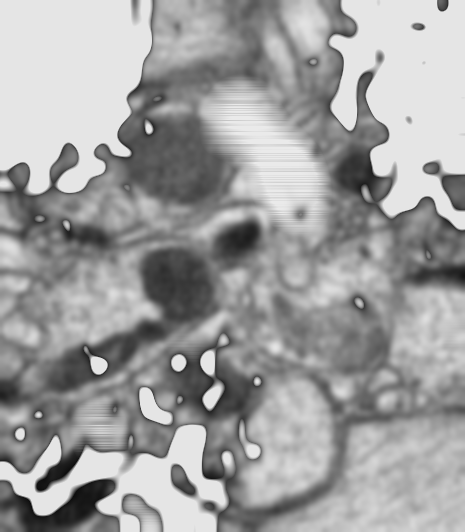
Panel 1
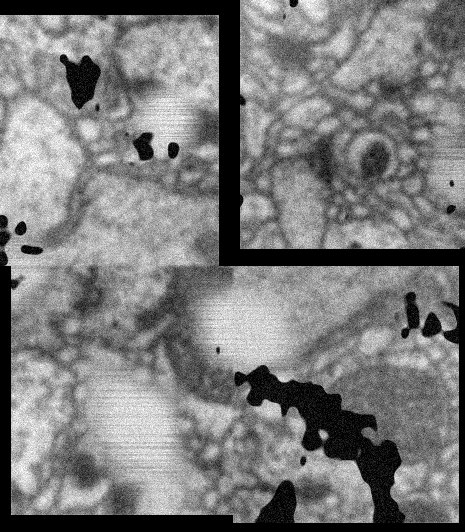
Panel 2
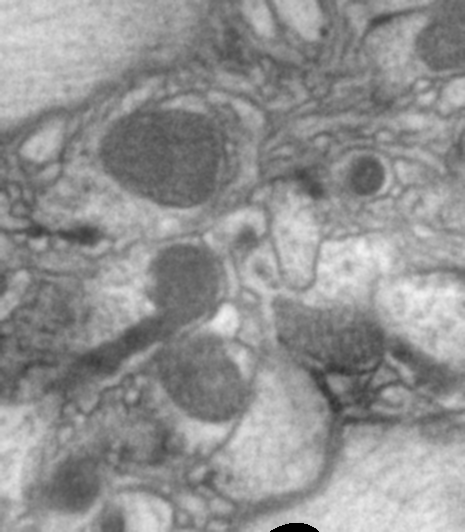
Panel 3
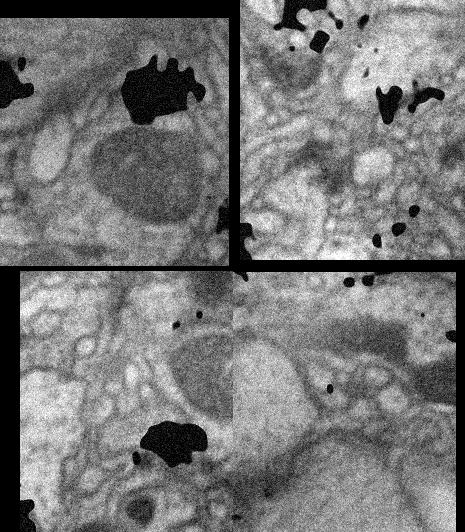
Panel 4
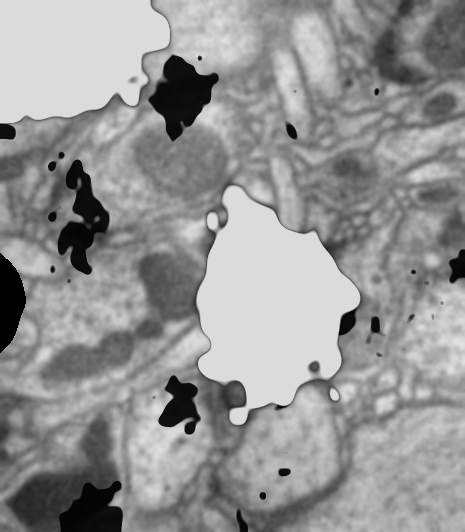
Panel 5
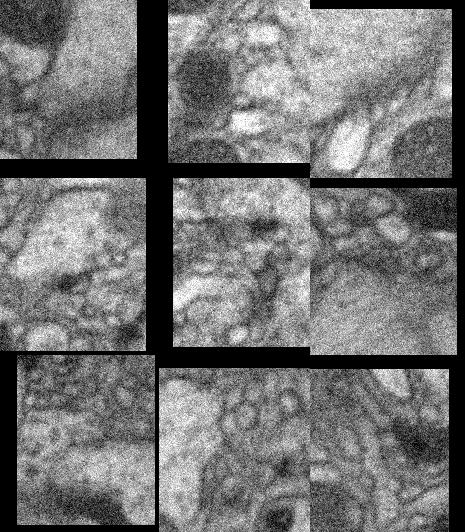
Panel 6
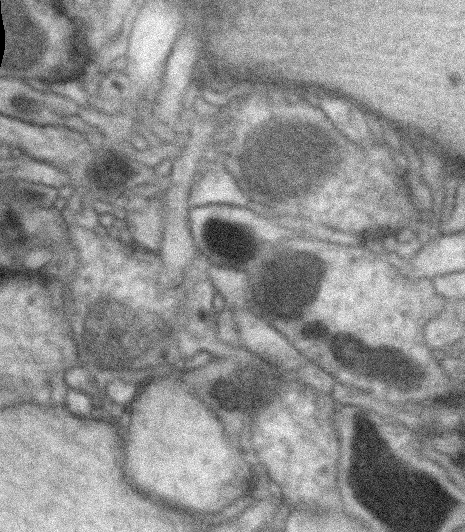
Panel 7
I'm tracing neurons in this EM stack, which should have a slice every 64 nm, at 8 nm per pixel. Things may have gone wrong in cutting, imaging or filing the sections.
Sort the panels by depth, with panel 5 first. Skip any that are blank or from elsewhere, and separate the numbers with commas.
5, 7, 1, 3, 2, 6, 4

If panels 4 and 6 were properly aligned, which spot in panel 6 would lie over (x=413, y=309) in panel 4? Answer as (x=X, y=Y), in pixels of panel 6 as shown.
(x=129, y=474)

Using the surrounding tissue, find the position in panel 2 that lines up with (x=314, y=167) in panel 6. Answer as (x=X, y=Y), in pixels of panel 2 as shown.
(x=244, y=416)

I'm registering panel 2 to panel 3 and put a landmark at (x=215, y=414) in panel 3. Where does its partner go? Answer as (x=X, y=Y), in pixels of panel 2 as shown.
(x=226, y=396)

